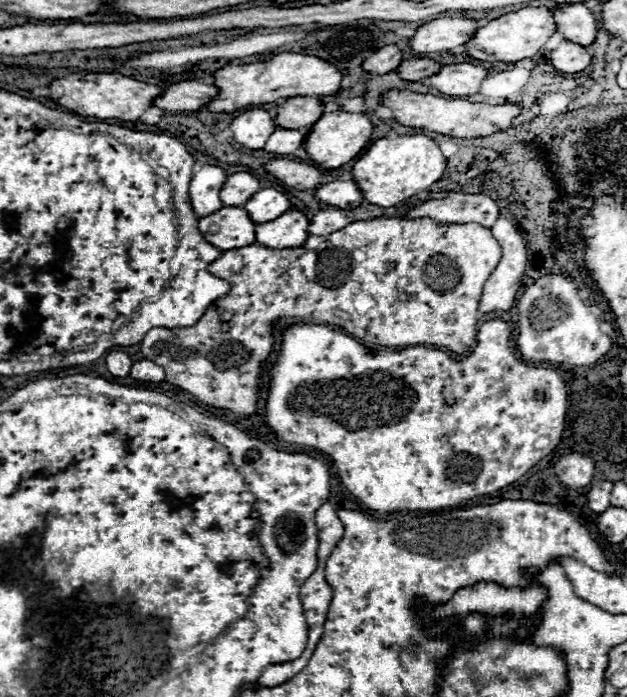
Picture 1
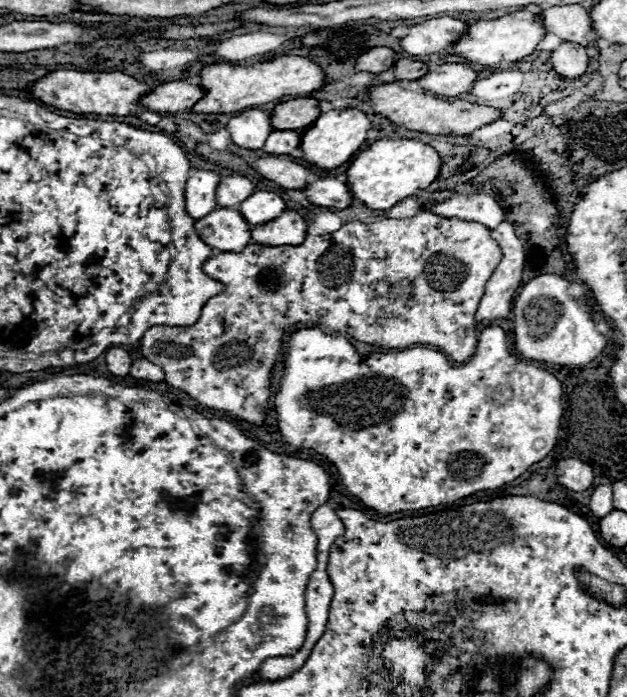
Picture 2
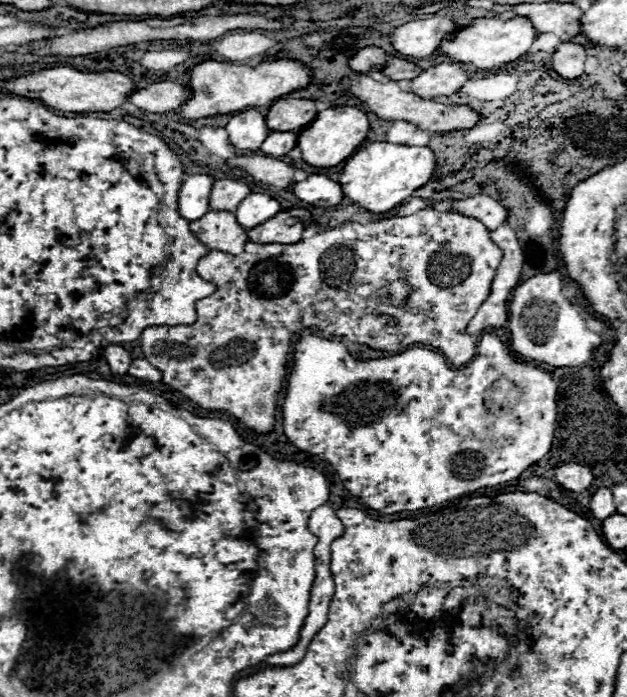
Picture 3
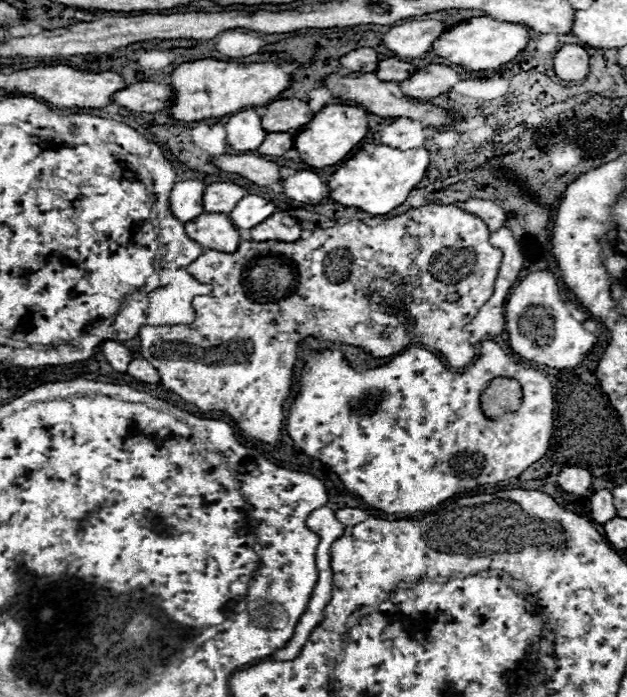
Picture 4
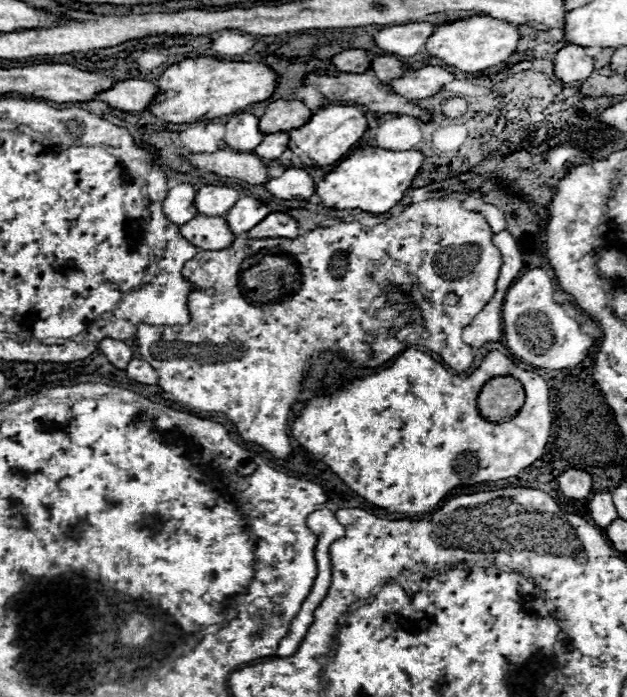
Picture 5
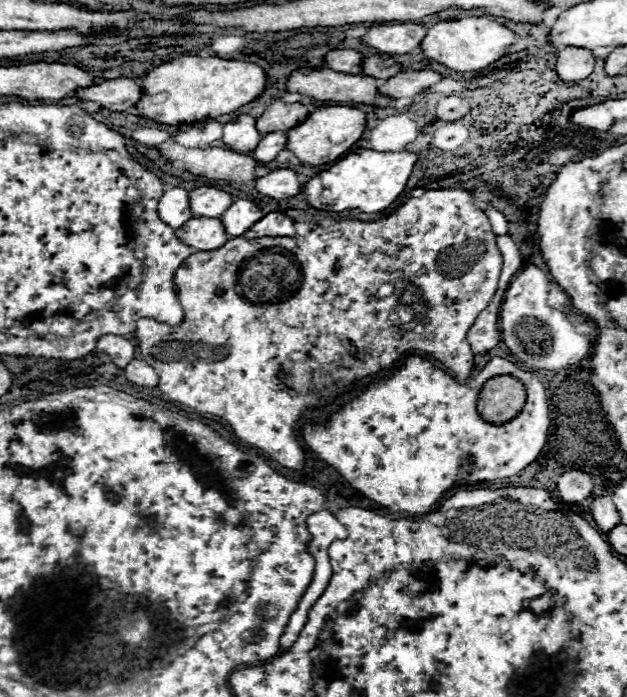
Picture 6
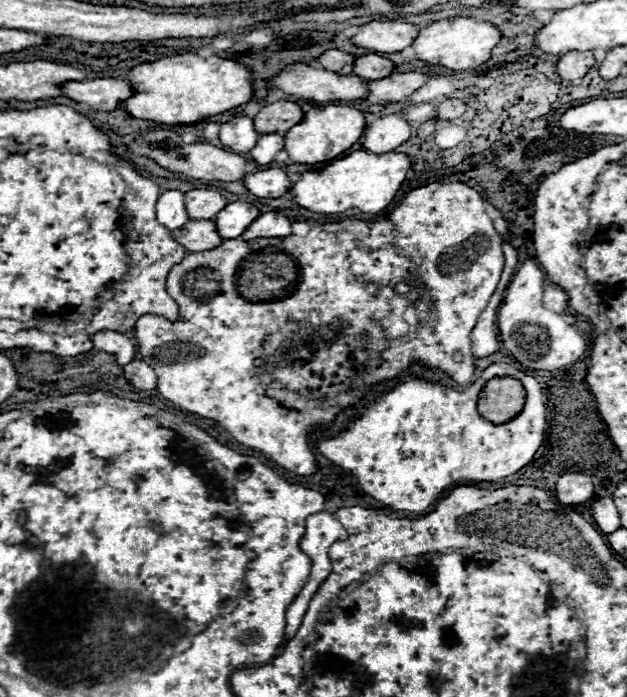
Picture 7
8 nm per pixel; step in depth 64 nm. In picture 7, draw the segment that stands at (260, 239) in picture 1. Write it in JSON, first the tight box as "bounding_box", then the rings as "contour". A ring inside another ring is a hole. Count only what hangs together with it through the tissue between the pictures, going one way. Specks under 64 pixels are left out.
{"bounding_box":[242,212,290,240],"contour":[[[266,212],[258,216],[248,228],[246,234],[242,234],[242,240],[254,240],[254,238],[282,238],[290,236],[290,220],[278,212]]]}

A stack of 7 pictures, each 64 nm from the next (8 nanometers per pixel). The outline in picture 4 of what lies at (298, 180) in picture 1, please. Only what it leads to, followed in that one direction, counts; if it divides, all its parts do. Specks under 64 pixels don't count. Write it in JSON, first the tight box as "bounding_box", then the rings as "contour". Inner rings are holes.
{"bounding_box":[210,154,282,186],"contour":[[[222,154],[222,156],[212,156],[210,162],[222,170],[222,172],[230,172],[230,174],[240,174],[246,180],[260,184],[260,186],[268,186],[268,184],[278,184],[278,180],[282,178],[278,174],[278,166],[258,154]]]}

